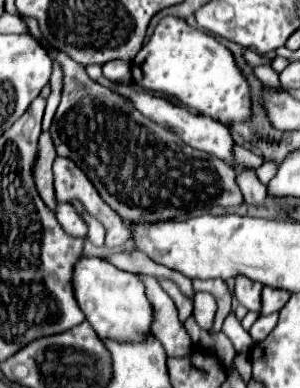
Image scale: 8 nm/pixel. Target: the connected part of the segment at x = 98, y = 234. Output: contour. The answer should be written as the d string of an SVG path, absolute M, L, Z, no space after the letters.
M73 201L73 207L79 211L79 215L81 215L81 217L87 221L87 225L89 225L89 233L87 233L89 241L91 241L95 247L101 247L101 245L103 245L103 235L105 235L103 225L99 225L99 221L87 217L87 213L83 213L83 207L79 207L79 201Z

